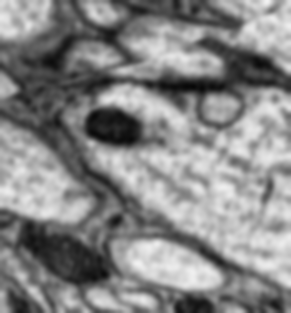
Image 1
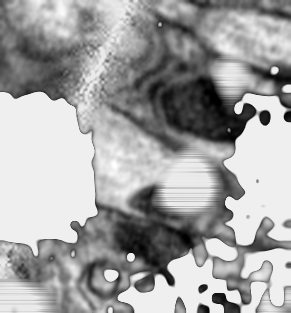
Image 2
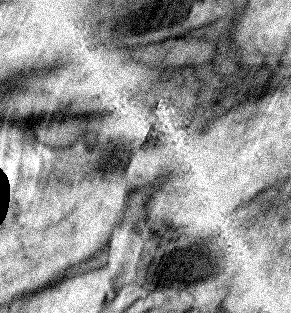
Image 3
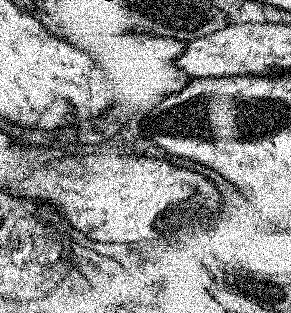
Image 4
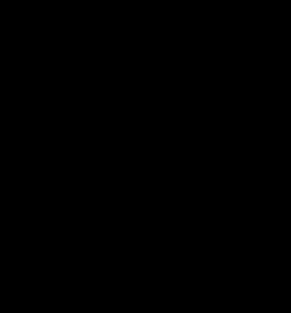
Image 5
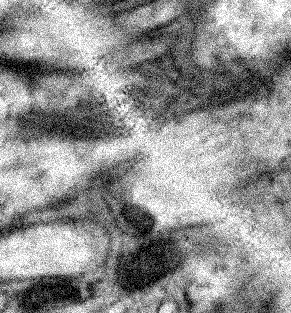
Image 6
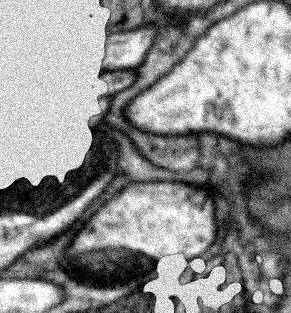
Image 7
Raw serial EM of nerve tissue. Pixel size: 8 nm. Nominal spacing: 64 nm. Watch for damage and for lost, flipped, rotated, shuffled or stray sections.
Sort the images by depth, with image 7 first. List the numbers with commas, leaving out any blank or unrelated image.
7, 2, 4, 6, 3, 1

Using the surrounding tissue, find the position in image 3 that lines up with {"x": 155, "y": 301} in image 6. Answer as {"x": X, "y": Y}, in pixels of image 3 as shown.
{"x": 180, "y": 305}

